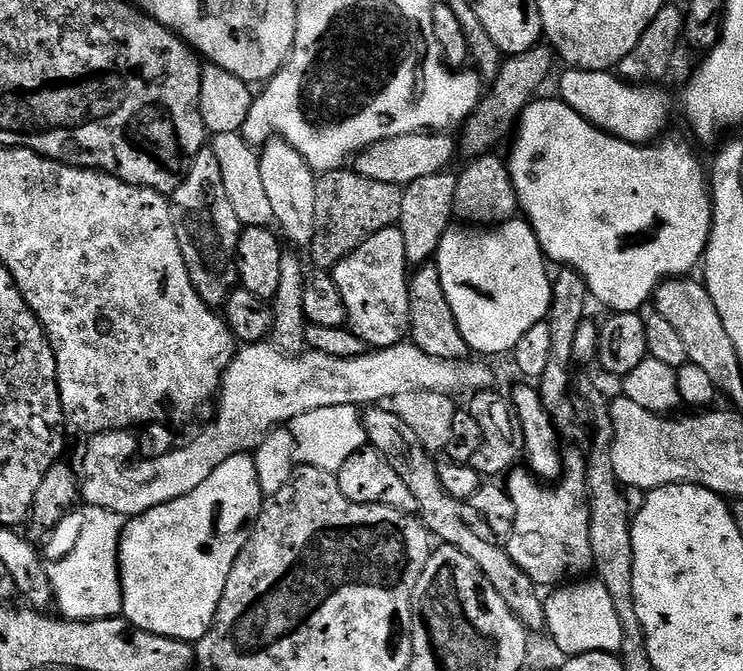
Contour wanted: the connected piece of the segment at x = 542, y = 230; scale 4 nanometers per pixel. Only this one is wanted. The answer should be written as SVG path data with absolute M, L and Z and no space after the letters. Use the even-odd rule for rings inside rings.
M537 98L531 104L525 106L520 114L518 123L514 128L516 141L512 144L512 153L506 156L508 173L512 179L512 185L516 191L516 202L523 219L534 230L534 234L540 243L545 257L553 265L573 268L582 274L588 291L593 301L612 308L613 313L617 312L640 312L643 304L653 299L656 295L656 287L669 278L684 278L689 275L692 267L699 265L704 259L704 251L710 238L712 229L712 197L710 195L710 184L706 179L706 168L700 165L696 152L680 136L668 136L657 139L655 142L646 144L631 144L620 140L609 132L603 132L596 128L582 114L578 114L569 104L565 104L559 98L543 100Z

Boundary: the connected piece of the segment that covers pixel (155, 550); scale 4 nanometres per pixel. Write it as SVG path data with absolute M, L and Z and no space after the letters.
M245 454L226 458L226 462L222 462L198 490L190 490L190 494L182 498L131 517L125 523L120 539L123 619L150 634L189 642L203 641L212 628L222 590L226 590L226 578L230 578L230 570L248 540L250 525L260 515L265 499L258 484L255 458Z

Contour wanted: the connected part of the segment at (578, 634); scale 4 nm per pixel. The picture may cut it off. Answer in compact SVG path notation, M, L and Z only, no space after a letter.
M584 578L549 592L552 593L549 596L547 593L544 600L544 627L546 636L556 643L558 651L567 653L569 650L595 650L619 654L624 637L622 622L618 619L618 610L614 610L610 593L600 580Z

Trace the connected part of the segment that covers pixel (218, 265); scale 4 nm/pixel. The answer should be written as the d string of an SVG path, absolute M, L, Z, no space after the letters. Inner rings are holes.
M205 146L194 158L188 171L188 177L178 186L178 190L170 197L174 230L178 234L178 246L182 250L182 258L186 262L186 270L190 274L190 282L194 282L194 290L198 290L198 298L211 308L219 309L228 301L228 295L237 287L236 251L242 225L238 214L234 214L234 206L230 206L230 197L226 195L226 186L222 183L222 168L218 166L218 158L214 158L211 147Z

